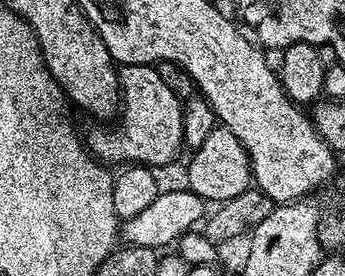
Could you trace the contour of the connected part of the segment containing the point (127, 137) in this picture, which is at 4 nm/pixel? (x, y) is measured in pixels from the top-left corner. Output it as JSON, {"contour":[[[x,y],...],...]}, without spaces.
{"contour":[[[120,66],[120,101],[122,109],[118,114],[118,123],[113,130],[107,130],[107,125],[96,124],[89,134],[86,134],[86,145],[99,161],[105,164],[120,162],[124,164],[139,164],[144,167],[157,168],[156,166],[168,166],[176,158],[180,149],[185,149],[183,132],[183,110],[182,100],[166,88],[166,83],[158,77],[155,66]]]}

